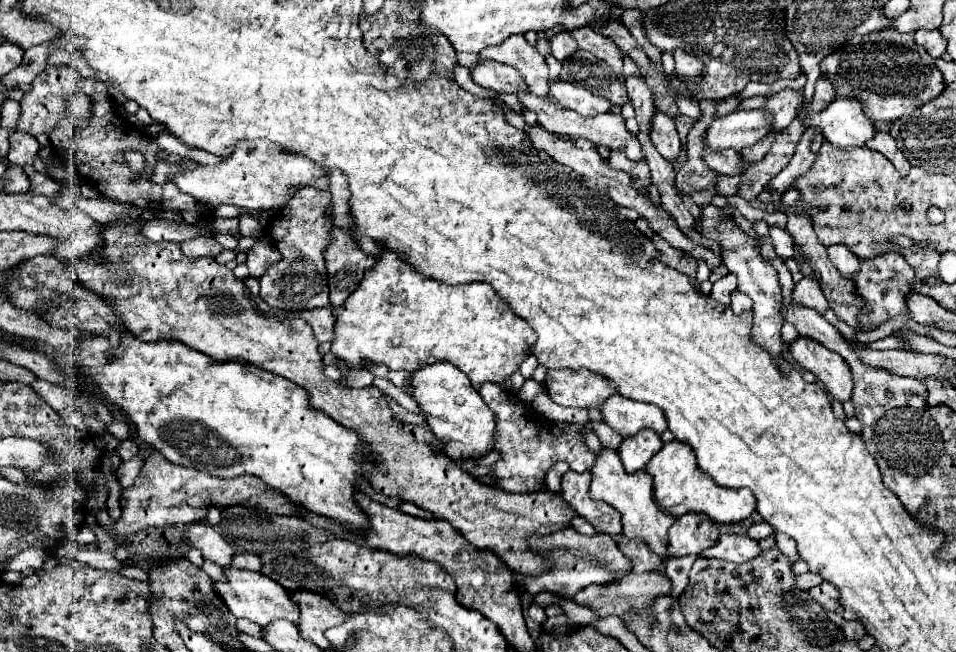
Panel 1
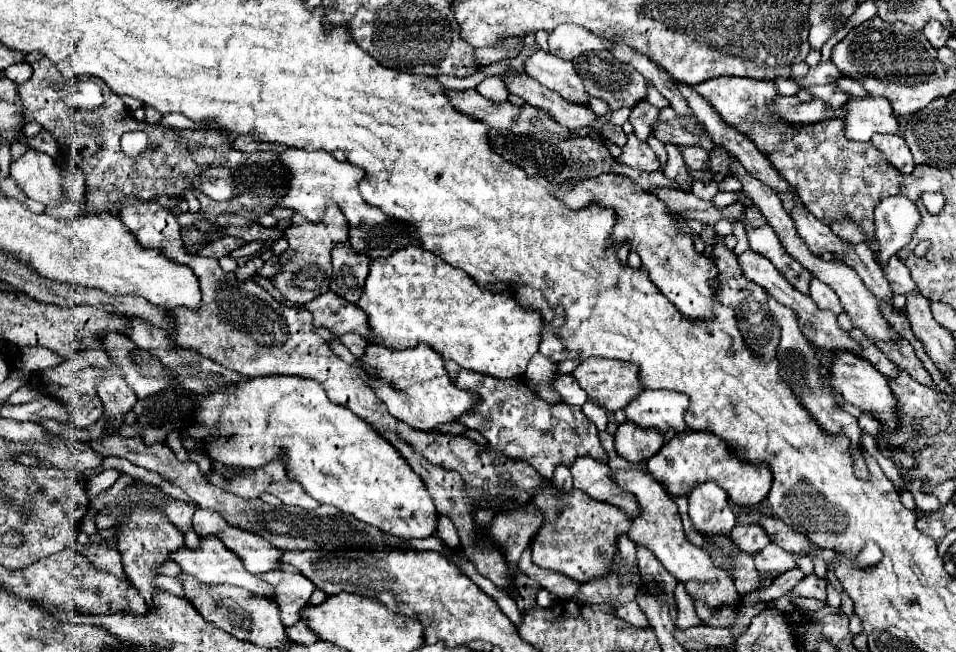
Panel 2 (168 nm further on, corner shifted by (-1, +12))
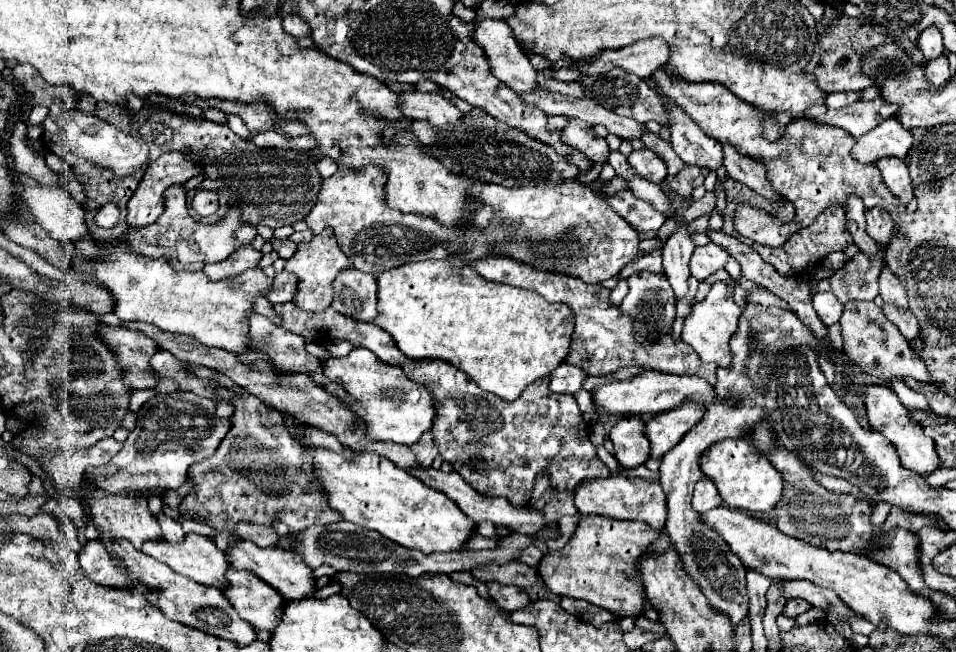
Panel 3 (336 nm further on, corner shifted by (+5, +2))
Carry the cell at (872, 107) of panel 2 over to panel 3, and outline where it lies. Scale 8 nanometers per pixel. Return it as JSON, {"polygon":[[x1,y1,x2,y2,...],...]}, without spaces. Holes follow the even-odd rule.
{"polygon":[[886,118,884,122,880,122,880,126,856,140,852,148,852,158,862,164,872,164,882,156,904,158,912,148,912,142,912,134,902,128,896,118]]}

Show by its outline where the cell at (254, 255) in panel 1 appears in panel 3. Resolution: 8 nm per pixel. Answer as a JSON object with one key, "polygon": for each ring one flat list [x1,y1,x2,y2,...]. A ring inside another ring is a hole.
{"polygon":[[286,270,278,272,272,282,272,290,266,294,266,298,276,304,276,302,290,302,294,292,296,292,296,282,298,278]]}

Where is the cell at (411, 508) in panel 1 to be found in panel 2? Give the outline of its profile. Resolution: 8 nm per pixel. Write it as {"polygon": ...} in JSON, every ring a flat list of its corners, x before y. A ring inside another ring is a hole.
{"polygon":[[440,516,438,524,440,524,438,536,440,536,450,548,458,548,458,546,460,546,460,538,458,538,458,534,456,534,454,524,452,524,448,518,444,518,444,516]]}

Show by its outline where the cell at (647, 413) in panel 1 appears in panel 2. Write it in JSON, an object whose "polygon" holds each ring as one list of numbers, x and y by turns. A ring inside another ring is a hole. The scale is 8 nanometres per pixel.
{"polygon":[[644,390,626,408,626,418,642,428,656,428,660,434,674,428,676,432,686,430,684,414,690,398,686,394,670,390]]}

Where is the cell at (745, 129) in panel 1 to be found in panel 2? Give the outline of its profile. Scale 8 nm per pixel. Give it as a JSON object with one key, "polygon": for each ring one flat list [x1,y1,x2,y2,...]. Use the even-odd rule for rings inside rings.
{"polygon":[[778,96,770,108,774,110,774,116,788,120,790,124,810,124,822,122,826,118,846,116,846,108,830,108,820,98,800,102,796,96]]}

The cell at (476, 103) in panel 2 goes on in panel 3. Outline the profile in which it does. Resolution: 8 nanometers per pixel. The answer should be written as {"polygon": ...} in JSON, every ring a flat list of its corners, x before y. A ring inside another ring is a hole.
{"polygon":[[406,92,402,94,402,108,414,120,428,120,432,126,444,128,446,124,454,124,464,118,464,112,448,98,440,94,422,94,422,92]]}

